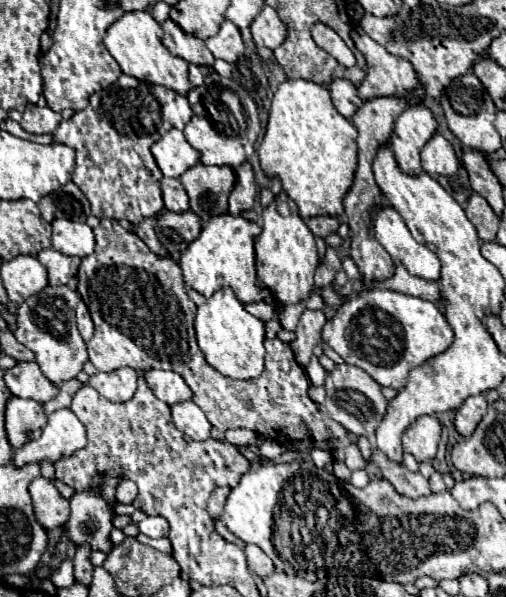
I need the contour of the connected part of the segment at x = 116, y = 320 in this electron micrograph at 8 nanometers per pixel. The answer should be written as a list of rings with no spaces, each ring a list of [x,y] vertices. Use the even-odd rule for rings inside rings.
[[[108,218],[100,220],[100,226],[94,228],[94,236],[96,236],[96,250],[94,254],[82,258],[78,270],[78,294],[88,306],[96,326],[92,340],[88,342],[88,356],[90,362],[100,372],[114,372],[116,368],[122,366],[130,366],[134,370],[150,370],[150,368],[158,368],[160,358],[166,356],[172,370],[178,372],[194,392],[192,400],[204,410],[210,424],[220,430],[248,428],[276,442],[304,440],[304,438],[314,438],[322,442],[322,440],[340,440],[348,434],[338,422],[334,422],[328,416],[322,404],[316,404],[308,398],[310,380],[304,368],[296,364],[290,344],[284,344],[278,338],[266,339],[264,372],[254,380],[232,380],[222,376],[204,360],[204,354],[196,344],[196,334],[194,334],[196,304],[188,298],[186,286],[182,282],[180,266],[170,256],[154,254],[136,234],[124,230],[116,220],[108,220]]]

